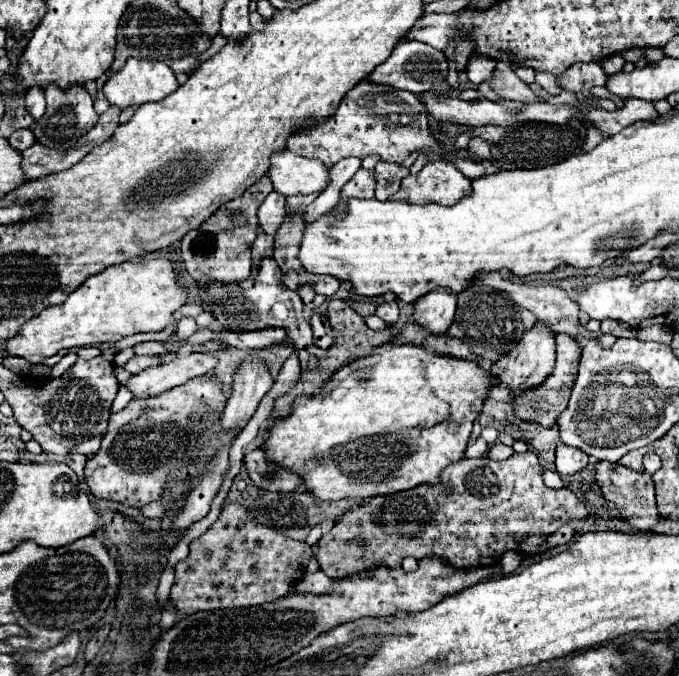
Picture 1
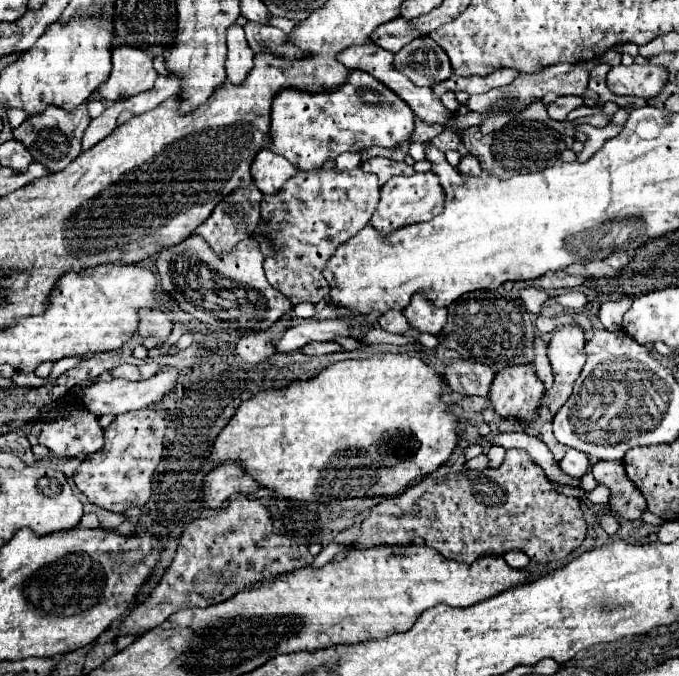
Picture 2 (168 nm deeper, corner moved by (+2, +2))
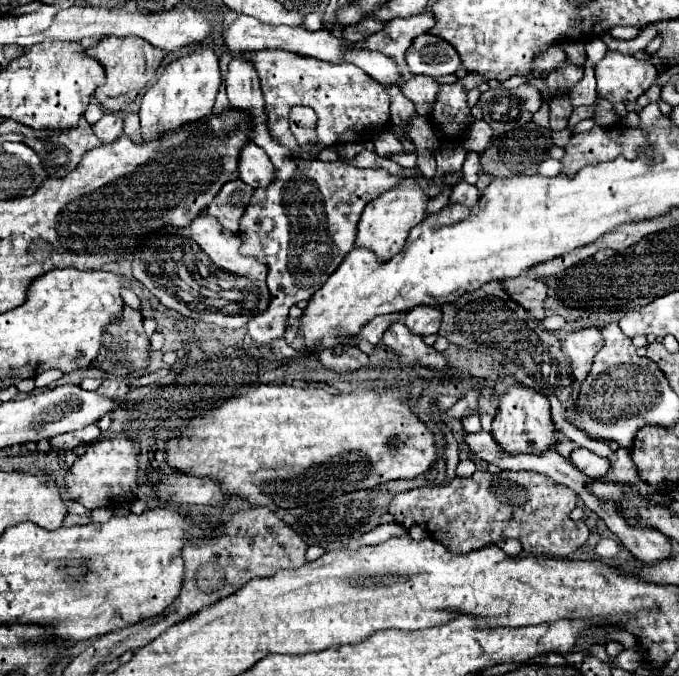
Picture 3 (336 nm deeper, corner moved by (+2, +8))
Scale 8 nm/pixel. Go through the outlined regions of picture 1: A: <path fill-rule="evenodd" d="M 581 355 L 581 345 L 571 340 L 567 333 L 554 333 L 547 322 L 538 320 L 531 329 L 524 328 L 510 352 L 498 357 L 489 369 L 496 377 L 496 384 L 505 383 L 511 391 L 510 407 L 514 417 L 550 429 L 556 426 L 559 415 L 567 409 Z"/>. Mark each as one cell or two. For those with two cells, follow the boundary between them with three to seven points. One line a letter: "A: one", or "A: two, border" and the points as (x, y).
A: two, border (556, 333), (555, 362), (551, 372), (538, 384), (511, 392)

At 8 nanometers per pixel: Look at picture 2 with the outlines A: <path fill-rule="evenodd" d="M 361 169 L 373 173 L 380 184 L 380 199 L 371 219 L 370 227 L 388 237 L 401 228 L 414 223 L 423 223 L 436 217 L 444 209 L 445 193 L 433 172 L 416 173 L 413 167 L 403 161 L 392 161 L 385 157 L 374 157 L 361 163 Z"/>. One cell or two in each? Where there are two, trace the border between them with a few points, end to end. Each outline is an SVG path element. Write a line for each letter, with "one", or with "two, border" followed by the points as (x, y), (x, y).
A: two, border (415, 173), (395, 175), (380, 186)

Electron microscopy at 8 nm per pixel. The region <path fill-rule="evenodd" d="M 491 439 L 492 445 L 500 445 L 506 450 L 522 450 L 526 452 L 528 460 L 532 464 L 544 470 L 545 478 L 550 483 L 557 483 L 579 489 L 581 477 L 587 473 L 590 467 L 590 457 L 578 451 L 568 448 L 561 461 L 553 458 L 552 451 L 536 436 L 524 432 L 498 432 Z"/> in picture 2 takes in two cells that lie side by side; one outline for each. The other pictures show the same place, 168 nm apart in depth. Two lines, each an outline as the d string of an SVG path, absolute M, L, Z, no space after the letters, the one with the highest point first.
M498 432L491 439L492 445L500 445L506 450L522 450L526 452L528 460L532 464L541 467L544 470L545 478L550 483L557 483L579 489L581 487L581 478L577 479L564 473L559 467L558 461L553 458L552 451L549 451L547 445L536 436L531 436L524 432Z
M568 448L565 456L558 463L564 473L579 479L591 469L589 459L587 454L578 451L578 449Z

